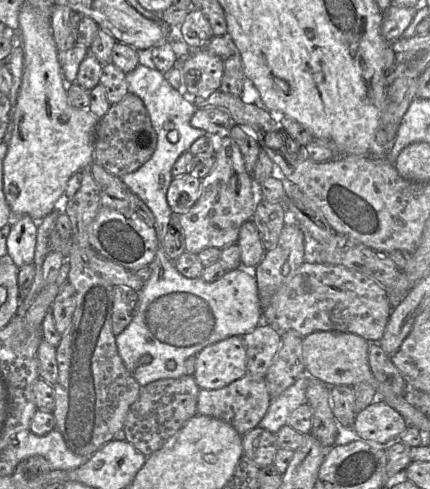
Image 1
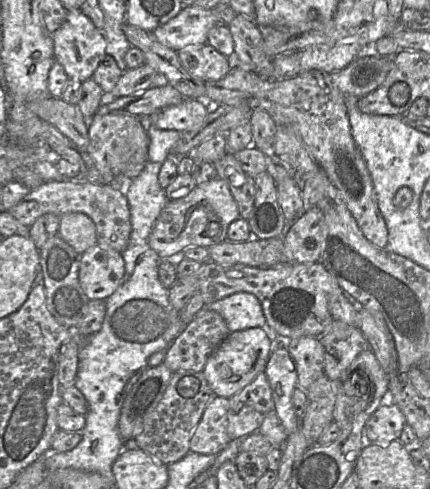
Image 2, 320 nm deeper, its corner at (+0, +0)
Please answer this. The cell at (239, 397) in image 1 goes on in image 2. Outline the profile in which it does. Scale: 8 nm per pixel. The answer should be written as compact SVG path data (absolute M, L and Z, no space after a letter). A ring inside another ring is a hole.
M219 396L209 402L191 437L190 452L217 455L228 446L229 404L229 398Z

